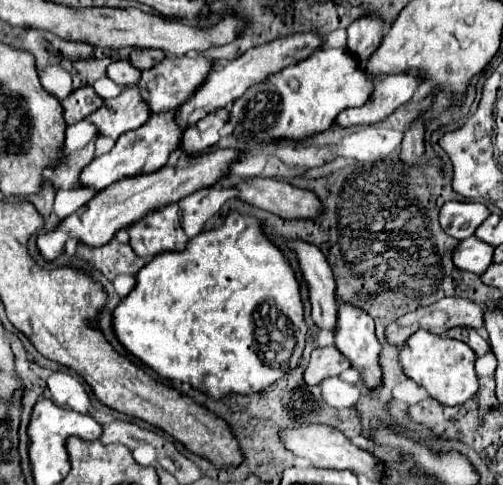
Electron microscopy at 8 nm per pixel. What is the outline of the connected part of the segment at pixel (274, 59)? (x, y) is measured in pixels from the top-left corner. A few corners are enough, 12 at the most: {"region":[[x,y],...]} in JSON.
{"region":[[291,33],[217,65],[177,109],[181,127],[323,45]]}

